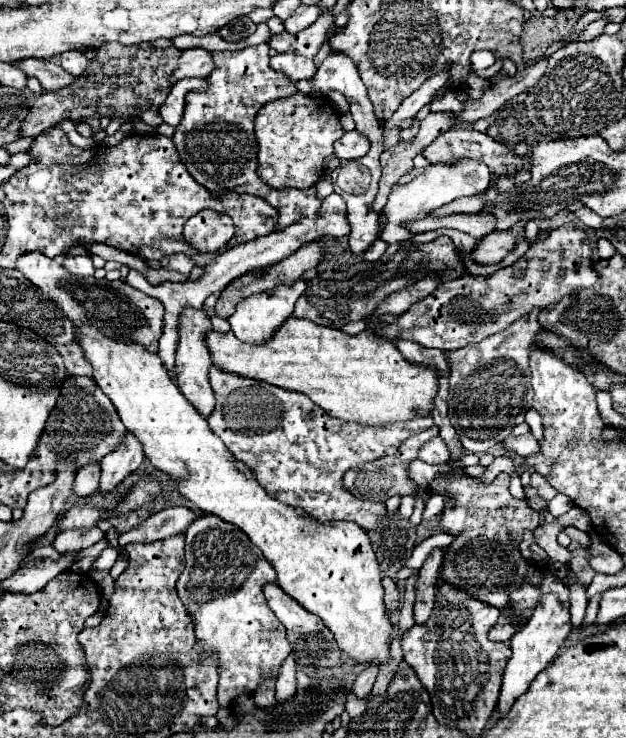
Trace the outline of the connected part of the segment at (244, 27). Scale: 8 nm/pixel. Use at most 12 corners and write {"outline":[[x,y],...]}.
{"outline":[[234,18],[218,34],[224,40],[240,42],[256,32],[248,18]]}

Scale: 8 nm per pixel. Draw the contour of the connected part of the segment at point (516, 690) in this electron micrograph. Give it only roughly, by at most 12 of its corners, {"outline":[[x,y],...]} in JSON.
{"outline":[[542,594],[510,640],[496,712],[508,712],[554,662],[570,612]]}

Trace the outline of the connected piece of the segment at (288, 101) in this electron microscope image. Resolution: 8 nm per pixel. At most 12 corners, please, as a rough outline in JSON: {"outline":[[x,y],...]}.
{"outline":[[278,98],[256,114],[258,176],[312,188],[344,134],[328,98]]}

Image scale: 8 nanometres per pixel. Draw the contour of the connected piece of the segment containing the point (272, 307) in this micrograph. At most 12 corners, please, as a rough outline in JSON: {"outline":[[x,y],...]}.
{"outline":[[312,280],[254,294],[228,318],[234,336],[268,342]]}

